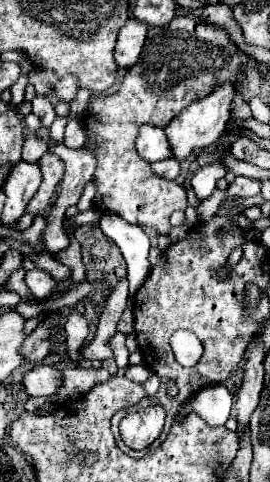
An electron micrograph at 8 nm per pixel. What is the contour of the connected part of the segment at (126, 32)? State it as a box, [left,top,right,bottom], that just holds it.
[115,19,147,69]

